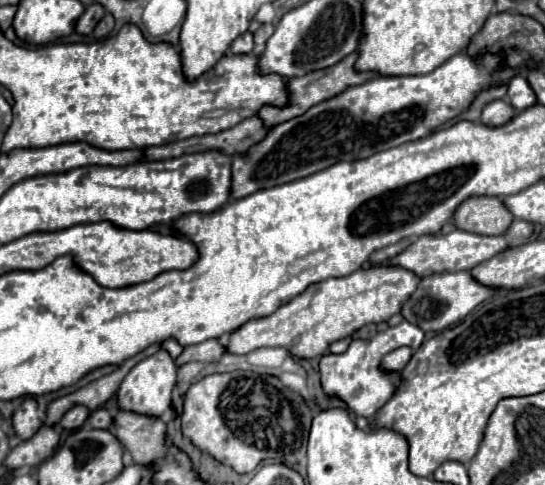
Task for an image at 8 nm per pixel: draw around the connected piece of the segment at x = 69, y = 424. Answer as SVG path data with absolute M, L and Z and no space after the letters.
M77 405L77 407L69 409L69 411L63 415L61 427L63 427L65 431L75 431L75 429L79 429L79 427L87 421L89 415L91 415L91 409L87 409L87 407L83 407L83 405Z

